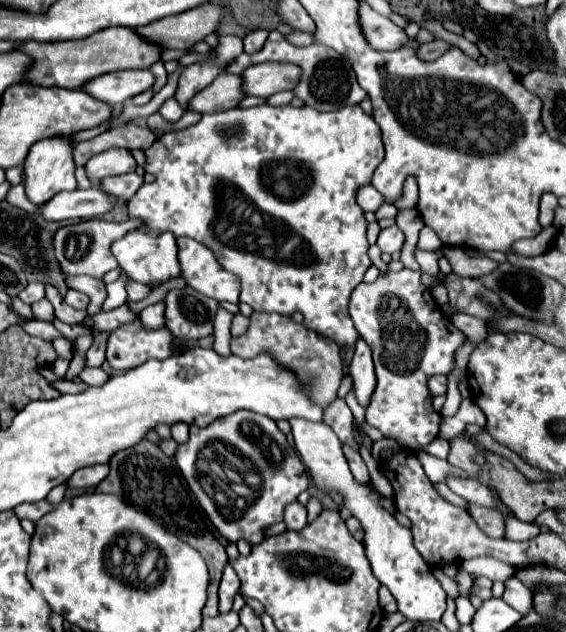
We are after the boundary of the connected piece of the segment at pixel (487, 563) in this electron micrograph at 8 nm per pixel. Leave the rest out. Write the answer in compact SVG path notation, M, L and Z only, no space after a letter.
M481 556L481 558L473 558L473 560L463 560L459 564L459 568L469 572L471 576L487 576L489 580L501 580L501 582L511 578L513 572L515 572L515 568L511 568L503 560L489 558L489 556Z

